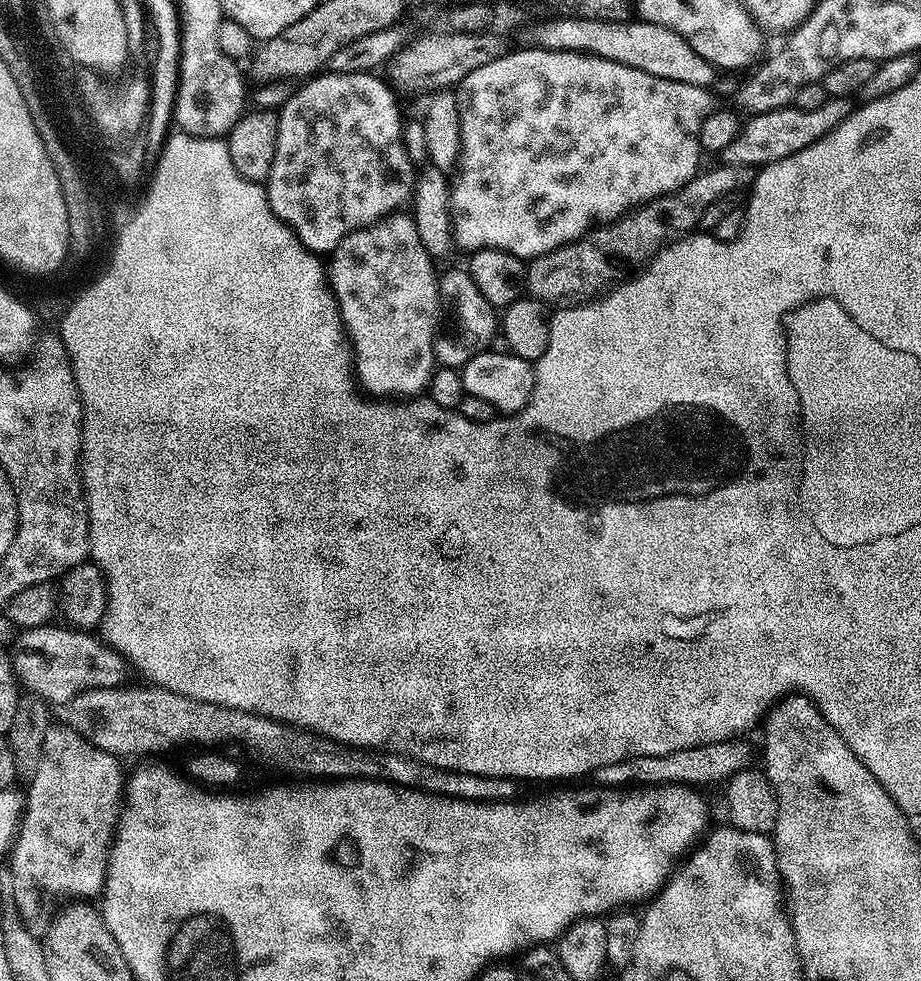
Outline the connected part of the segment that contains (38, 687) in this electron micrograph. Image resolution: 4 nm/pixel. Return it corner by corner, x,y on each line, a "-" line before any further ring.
49,622
15,633
10,645
12,673
25,693
40,696
52,706
67,706
74,697
90,688
117,688
125,683
124,657
104,643
99,635
71,626
55,628
54,625

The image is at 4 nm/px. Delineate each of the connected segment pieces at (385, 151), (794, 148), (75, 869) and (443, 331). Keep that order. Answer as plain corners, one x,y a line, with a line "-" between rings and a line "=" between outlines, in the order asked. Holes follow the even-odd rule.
329,71
328,76
325,74
317,74
307,82
301,83
300,88
296,93
289,95
285,99
282,107
279,109
278,115
280,121
278,122
278,142
274,150
274,166
270,170
266,181
266,191
268,193
268,201
274,210
277,217
283,220
300,240
311,251
317,254
324,254
329,251
330,246
335,247
342,238
355,232
357,228
365,227
371,223
375,223
382,216
393,213
400,204
404,205
409,201
414,187
416,177
415,163
409,158
408,151
405,150
403,125
404,118
400,116
400,110
396,102
397,95
395,91
380,77
371,72
334,72
-
316,216
318,218
318,230
324,236
330,236
329,244
324,240
319,240
315,236
316,232
=
833,96
814,110
785,106
769,112
749,115
741,123
738,138
734,138
734,142
730,142
730,146
726,146
726,150
722,154
723,163
763,166
778,162
782,158
790,158
794,154
798,154
798,150
806,150
806,146
818,142
818,138
830,134
830,130
834,130
834,126
838,126
852,113
853,107
853,101
849,97
=
56,722
46,730
46,738
42,738
42,756
38,758
38,770
34,778
27,781
24,815
10,849
14,902
30,934
41,938
47,934
52,917
65,898
96,898
103,893
108,850
116,834
116,822
120,818
124,795
126,772
120,769
120,764
117,757
106,754
106,750
98,750
67,723
=
463,267
452,268
445,276
443,273
439,277
438,283
443,324
437,331
436,341
432,344
432,349
436,355
437,365
459,370
466,362
470,362
470,358
474,358
479,352
487,349
490,338
494,338
494,334
498,330
498,312
490,302
486,302
486,298
482,298
482,290
478,290
478,286
474,286
474,278

